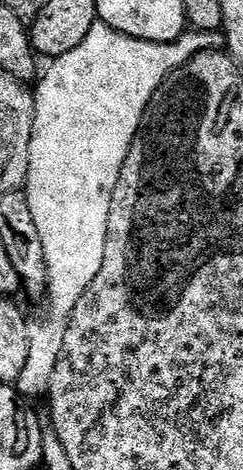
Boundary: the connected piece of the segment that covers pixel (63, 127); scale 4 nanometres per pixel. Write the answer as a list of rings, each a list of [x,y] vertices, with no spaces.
[[[96,22],[92,30],[88,32],[88,37],[84,38],[84,42],[80,42],[80,46],[76,46],[76,50],[68,50],[68,54],[57,57],[51,63],[54,65],[47,72],[45,69],[41,73],[40,79],[37,81],[37,84],[39,83],[38,88],[33,89],[34,125],[32,126],[32,142],[28,150],[28,174],[26,175],[24,191],[28,198],[28,207],[32,209],[32,219],[36,221],[36,230],[40,233],[40,242],[44,246],[44,262],[48,270],[46,291],[48,301],[50,300],[50,316],[44,317],[43,320],[31,319],[28,323],[28,359],[24,362],[24,370],[20,370],[20,378],[16,381],[18,392],[24,398],[31,398],[30,396],[45,397],[49,393],[52,374],[56,374],[56,362],[60,362],[60,350],[64,350],[64,334],[68,330],[72,310],[76,306],[76,302],[80,302],[84,290],[88,290],[88,286],[92,286],[92,278],[96,278],[96,274],[100,274],[100,262],[104,262],[104,242],[108,238],[108,214],[112,210],[112,194],[116,190],[116,182],[120,182],[120,170],[124,170],[124,158],[128,158],[128,150],[135,138],[138,137],[138,127],[142,124],[146,107],[154,96],[154,91],[166,81],[171,72],[184,66],[184,62],[188,62],[193,56],[201,52],[225,49],[226,42],[227,36],[221,29],[218,29],[198,32],[187,30],[182,33],[178,40],[173,40],[167,44],[157,44],[147,40],[137,40],[124,35],[122,32],[112,30],[107,24]]]

